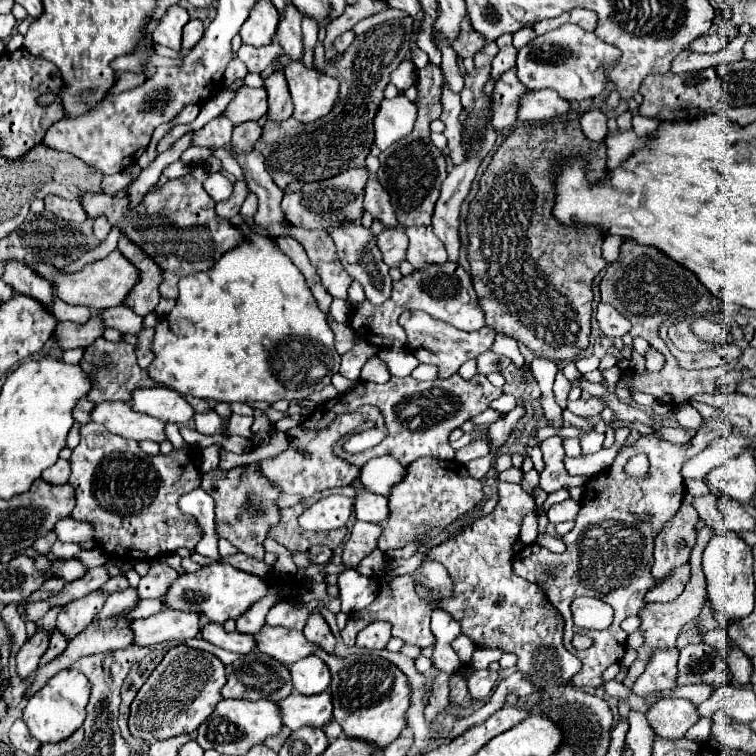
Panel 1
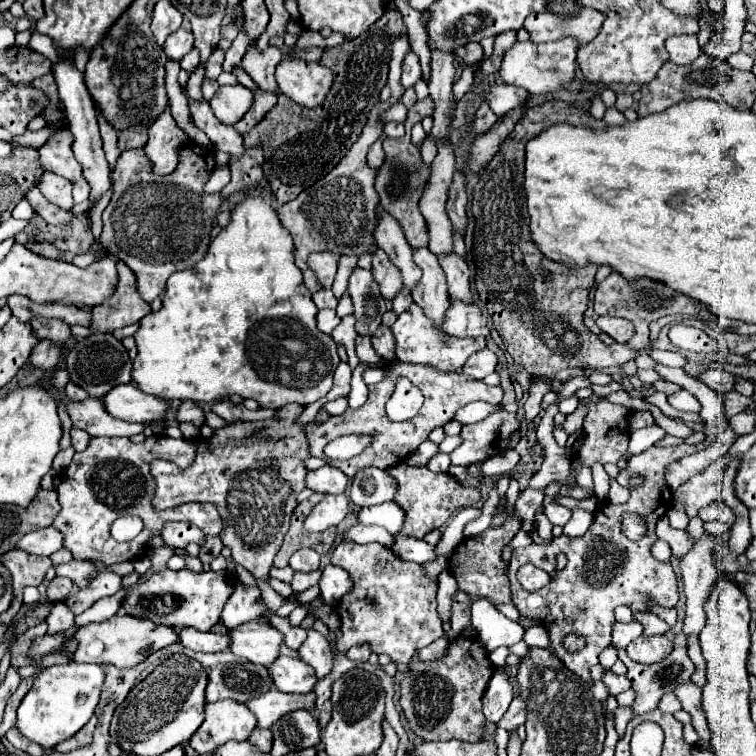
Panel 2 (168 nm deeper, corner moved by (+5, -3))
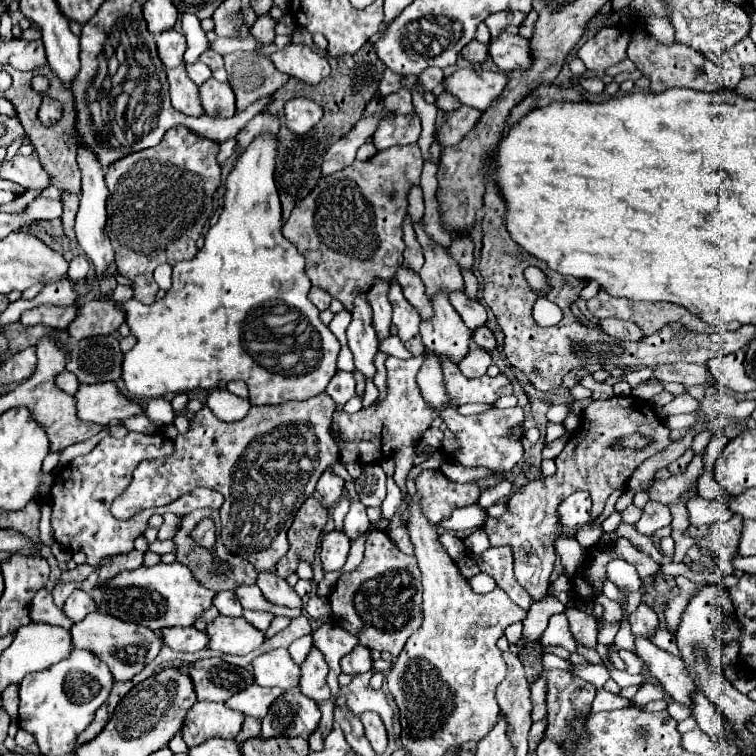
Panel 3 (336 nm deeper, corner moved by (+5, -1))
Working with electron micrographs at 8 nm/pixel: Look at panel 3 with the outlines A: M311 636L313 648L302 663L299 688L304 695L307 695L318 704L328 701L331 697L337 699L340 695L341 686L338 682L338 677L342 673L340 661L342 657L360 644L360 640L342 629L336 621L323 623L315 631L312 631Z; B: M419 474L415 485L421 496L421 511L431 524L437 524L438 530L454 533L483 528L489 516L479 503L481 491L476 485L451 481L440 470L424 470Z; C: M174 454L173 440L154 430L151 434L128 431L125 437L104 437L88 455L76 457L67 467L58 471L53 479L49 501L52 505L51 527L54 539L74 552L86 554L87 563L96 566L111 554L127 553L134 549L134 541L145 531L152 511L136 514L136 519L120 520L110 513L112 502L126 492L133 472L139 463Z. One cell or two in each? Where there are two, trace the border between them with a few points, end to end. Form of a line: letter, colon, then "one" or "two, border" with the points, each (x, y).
A: two, border (313, 648), (315, 647), (323, 655), (327, 665), (326, 681), (332, 696)
B: two, border (478, 502), (458, 507), (446, 519), (436, 523)
C: one

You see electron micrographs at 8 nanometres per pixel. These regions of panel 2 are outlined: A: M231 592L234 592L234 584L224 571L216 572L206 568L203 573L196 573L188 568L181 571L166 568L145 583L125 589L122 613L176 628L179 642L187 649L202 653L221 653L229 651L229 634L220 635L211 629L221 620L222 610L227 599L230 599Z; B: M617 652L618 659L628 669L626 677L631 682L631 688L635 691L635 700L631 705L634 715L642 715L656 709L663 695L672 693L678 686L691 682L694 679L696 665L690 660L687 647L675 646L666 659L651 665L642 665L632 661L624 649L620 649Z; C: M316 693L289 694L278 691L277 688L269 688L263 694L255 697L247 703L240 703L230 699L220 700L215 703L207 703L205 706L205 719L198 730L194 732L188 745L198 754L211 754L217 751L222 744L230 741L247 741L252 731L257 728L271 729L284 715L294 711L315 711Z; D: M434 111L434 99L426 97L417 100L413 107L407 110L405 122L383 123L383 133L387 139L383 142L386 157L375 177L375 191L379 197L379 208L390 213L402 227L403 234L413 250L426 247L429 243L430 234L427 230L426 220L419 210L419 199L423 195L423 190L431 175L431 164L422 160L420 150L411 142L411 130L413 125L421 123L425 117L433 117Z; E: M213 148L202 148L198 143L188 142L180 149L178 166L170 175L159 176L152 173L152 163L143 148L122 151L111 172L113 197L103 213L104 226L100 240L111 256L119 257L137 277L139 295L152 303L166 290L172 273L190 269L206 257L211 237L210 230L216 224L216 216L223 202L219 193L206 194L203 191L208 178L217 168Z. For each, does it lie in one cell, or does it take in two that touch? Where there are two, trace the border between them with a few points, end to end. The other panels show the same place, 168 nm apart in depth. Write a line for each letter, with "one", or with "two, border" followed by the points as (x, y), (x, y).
A: two, border (177, 630), (180, 627), (188, 626), (203, 631), (210, 630)
B: one
C: two, border (244, 704), (257, 719), (258, 727)
D: two, border (404, 122), (404, 133), (402, 136), (387, 140)
E: one

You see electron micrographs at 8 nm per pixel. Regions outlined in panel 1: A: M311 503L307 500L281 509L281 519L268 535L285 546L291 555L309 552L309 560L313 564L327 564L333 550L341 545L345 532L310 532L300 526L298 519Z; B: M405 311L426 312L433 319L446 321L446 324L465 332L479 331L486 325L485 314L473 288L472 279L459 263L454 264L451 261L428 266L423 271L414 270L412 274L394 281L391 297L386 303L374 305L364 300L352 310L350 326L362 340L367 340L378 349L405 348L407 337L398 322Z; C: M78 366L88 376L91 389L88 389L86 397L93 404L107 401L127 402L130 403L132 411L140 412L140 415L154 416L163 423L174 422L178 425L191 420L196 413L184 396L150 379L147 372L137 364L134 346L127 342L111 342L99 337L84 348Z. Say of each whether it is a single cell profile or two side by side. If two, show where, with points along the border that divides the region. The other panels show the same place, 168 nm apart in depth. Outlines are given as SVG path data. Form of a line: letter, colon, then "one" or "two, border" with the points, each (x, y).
A: two, border (306, 550), (311, 545), (321, 544), (326, 545), (332, 551)
B: one
C: two, border (161, 387), (137, 387), (130, 394), (130, 402)

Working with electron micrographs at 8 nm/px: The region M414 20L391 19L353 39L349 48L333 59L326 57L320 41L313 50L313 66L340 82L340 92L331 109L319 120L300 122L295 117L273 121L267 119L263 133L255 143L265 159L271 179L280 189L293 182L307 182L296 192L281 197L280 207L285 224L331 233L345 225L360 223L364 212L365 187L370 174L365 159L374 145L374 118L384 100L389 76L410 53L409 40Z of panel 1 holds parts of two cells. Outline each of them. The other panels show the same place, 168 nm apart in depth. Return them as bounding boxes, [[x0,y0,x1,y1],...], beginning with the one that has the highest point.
[[254,16,413,189],[280,164,370,233]]

